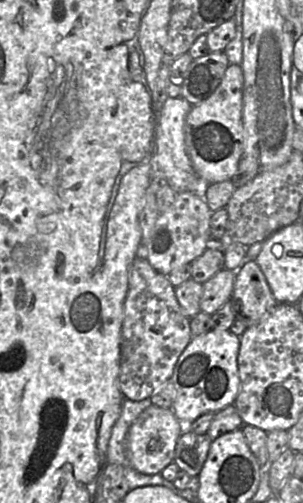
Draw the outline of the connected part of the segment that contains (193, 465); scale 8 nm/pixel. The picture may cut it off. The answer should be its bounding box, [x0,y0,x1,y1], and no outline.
[174,429,211,477]

